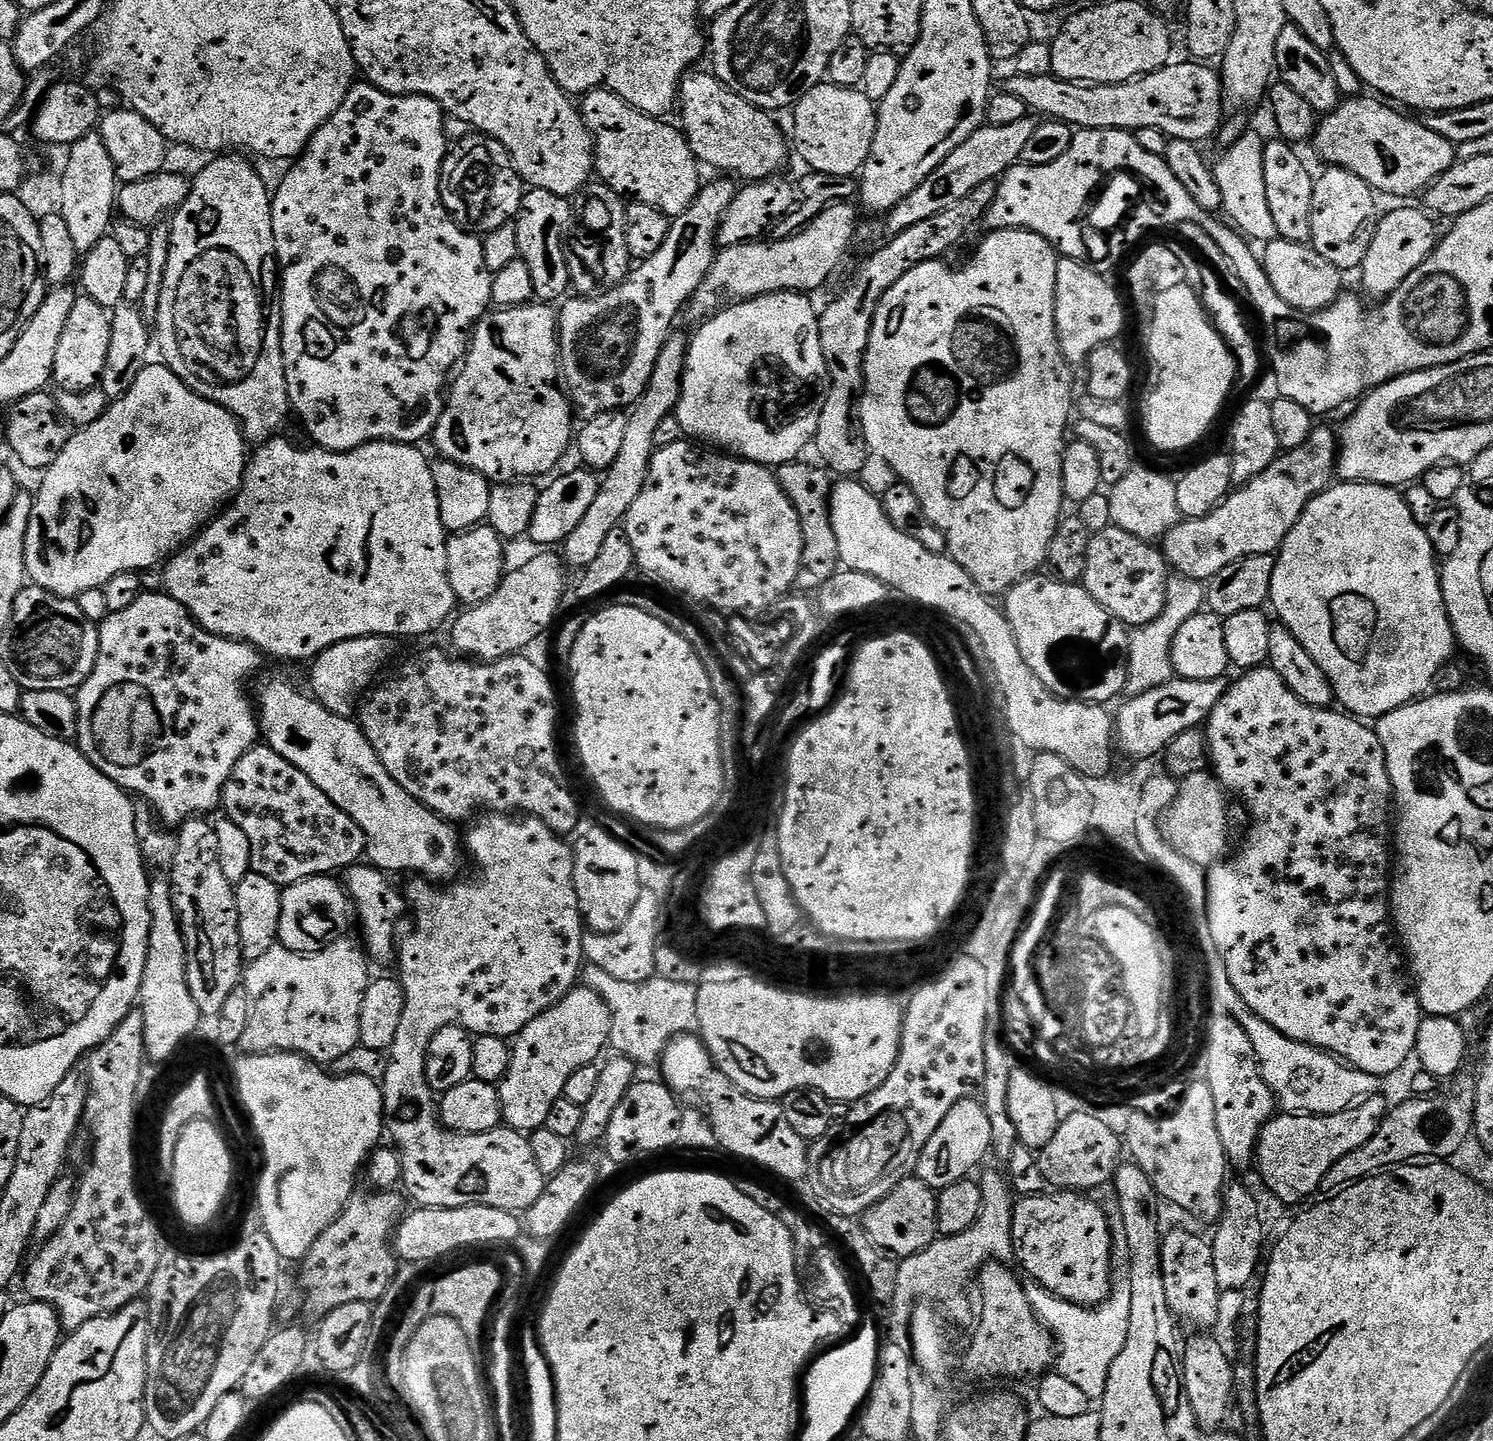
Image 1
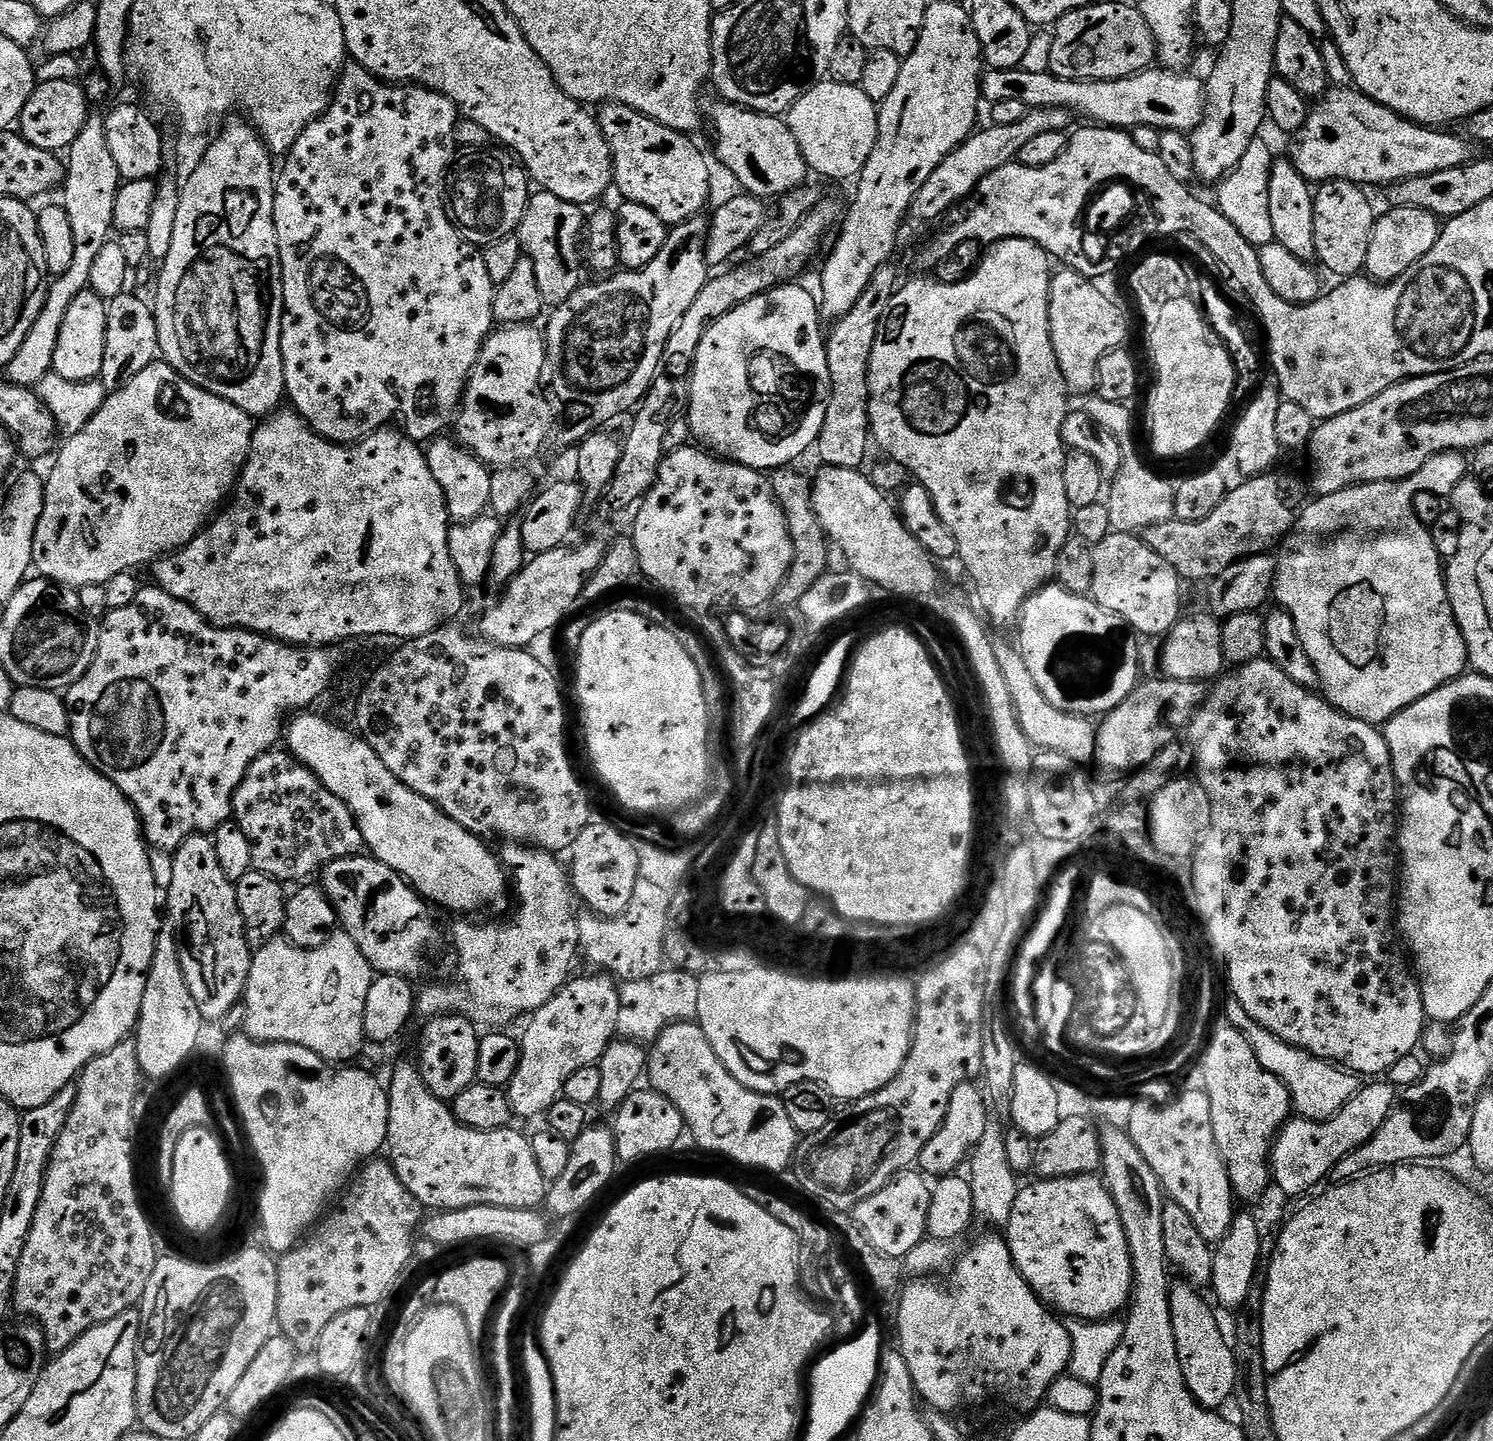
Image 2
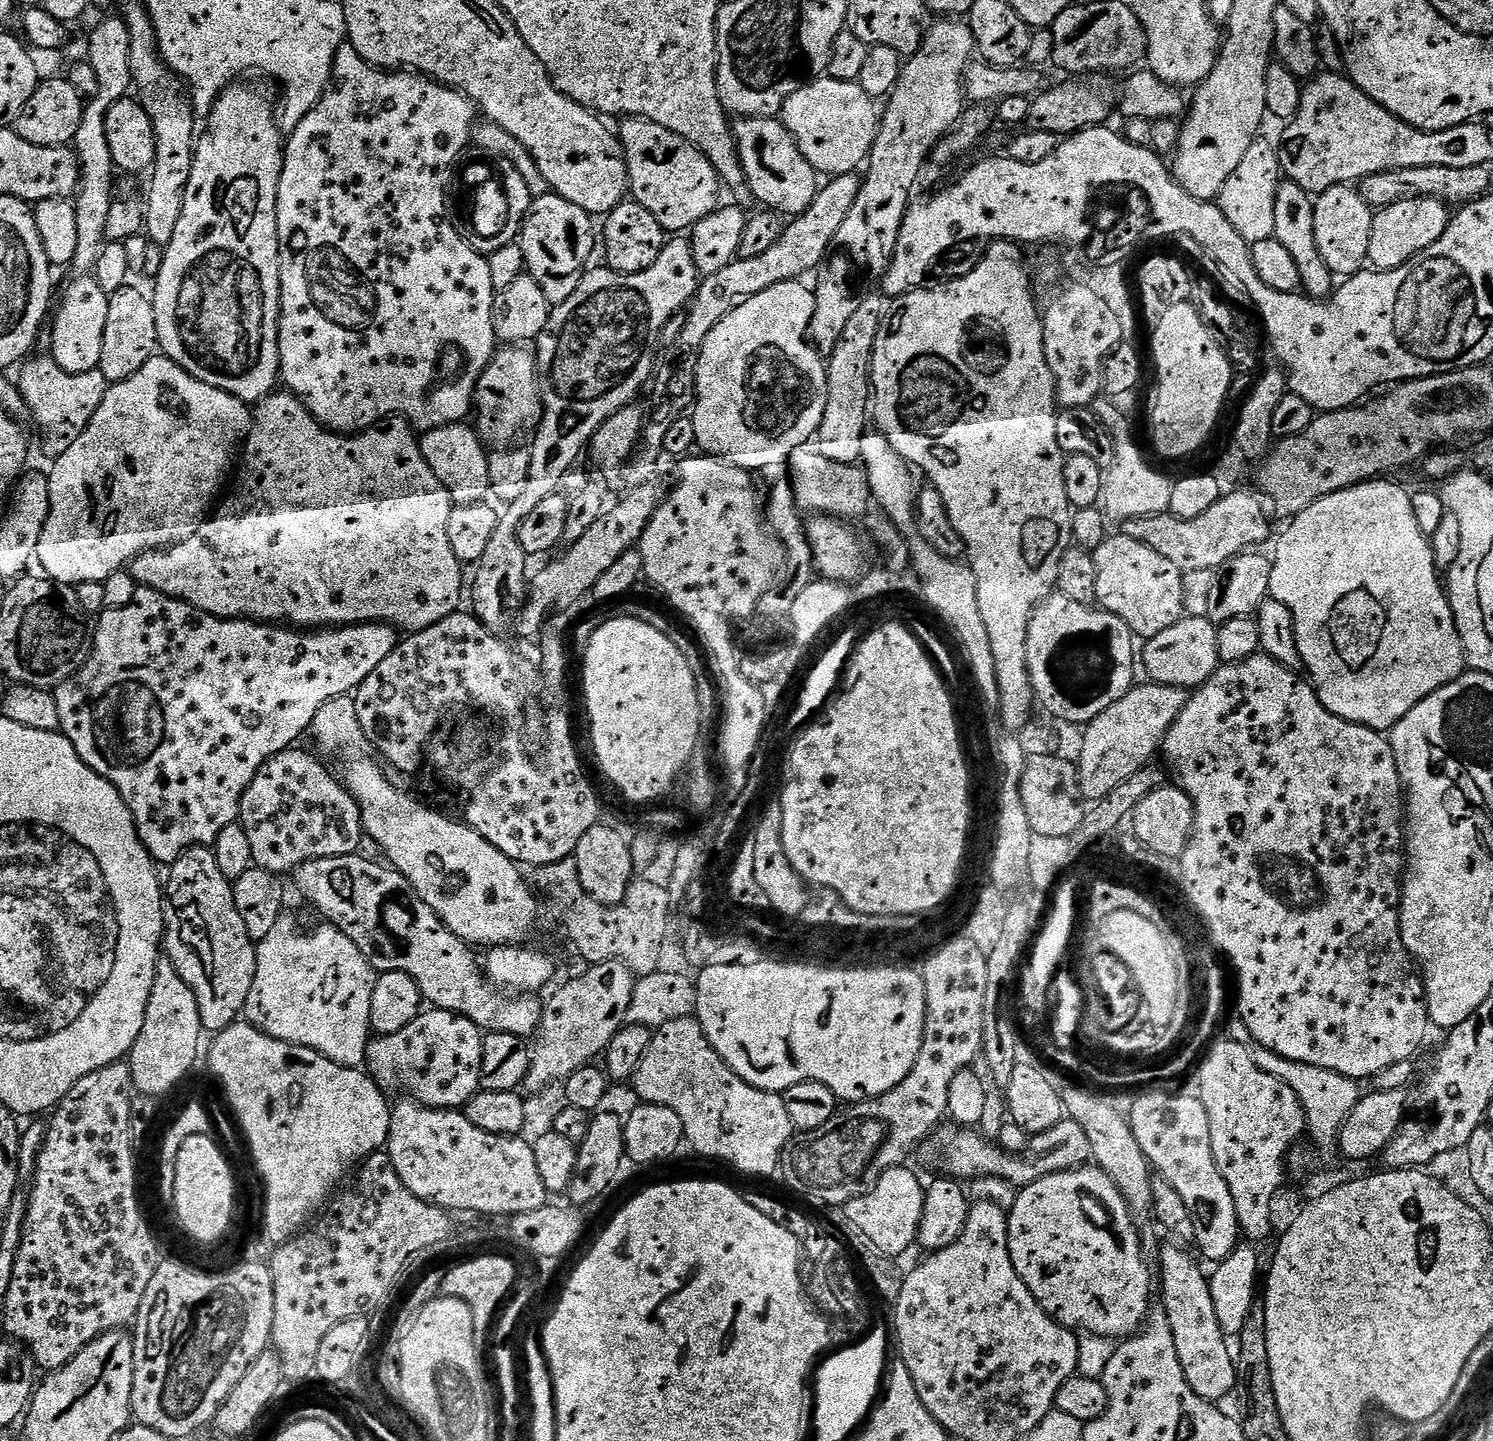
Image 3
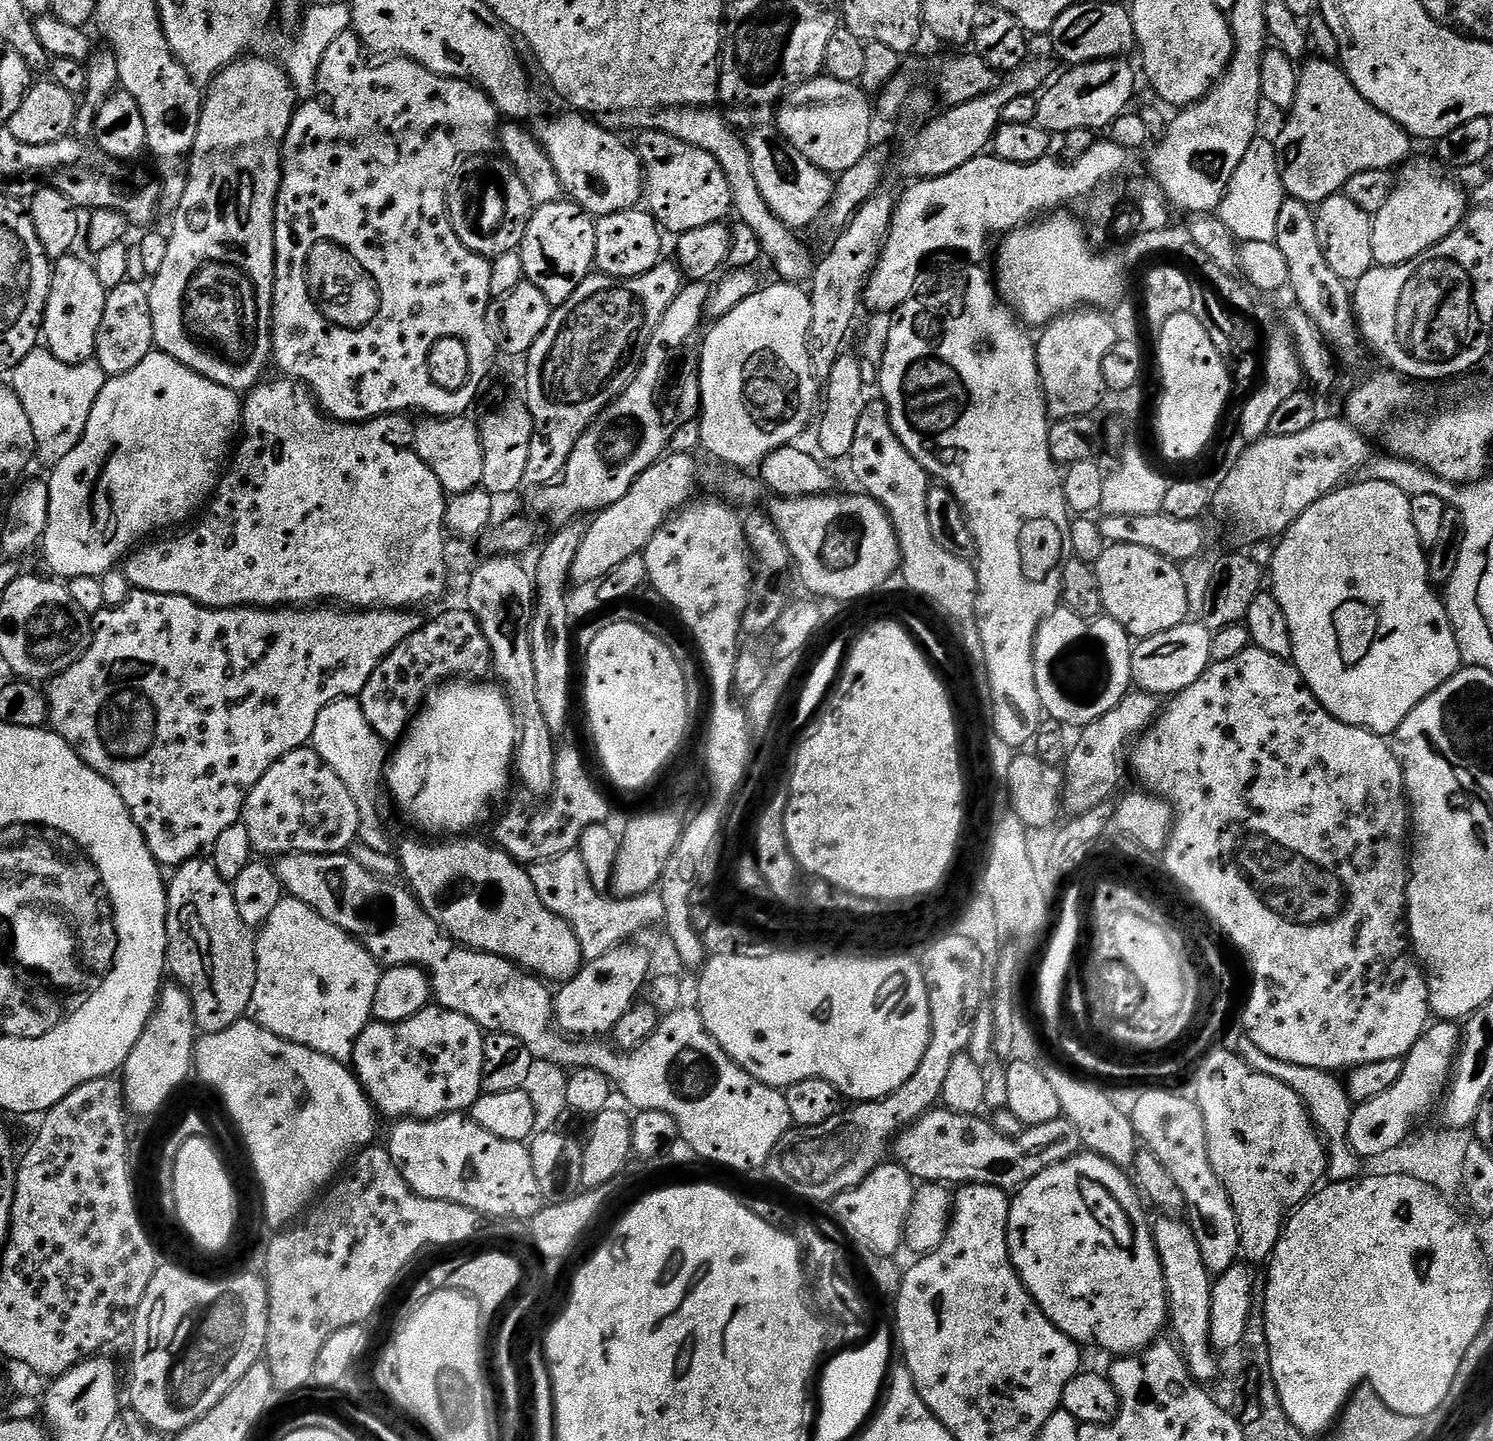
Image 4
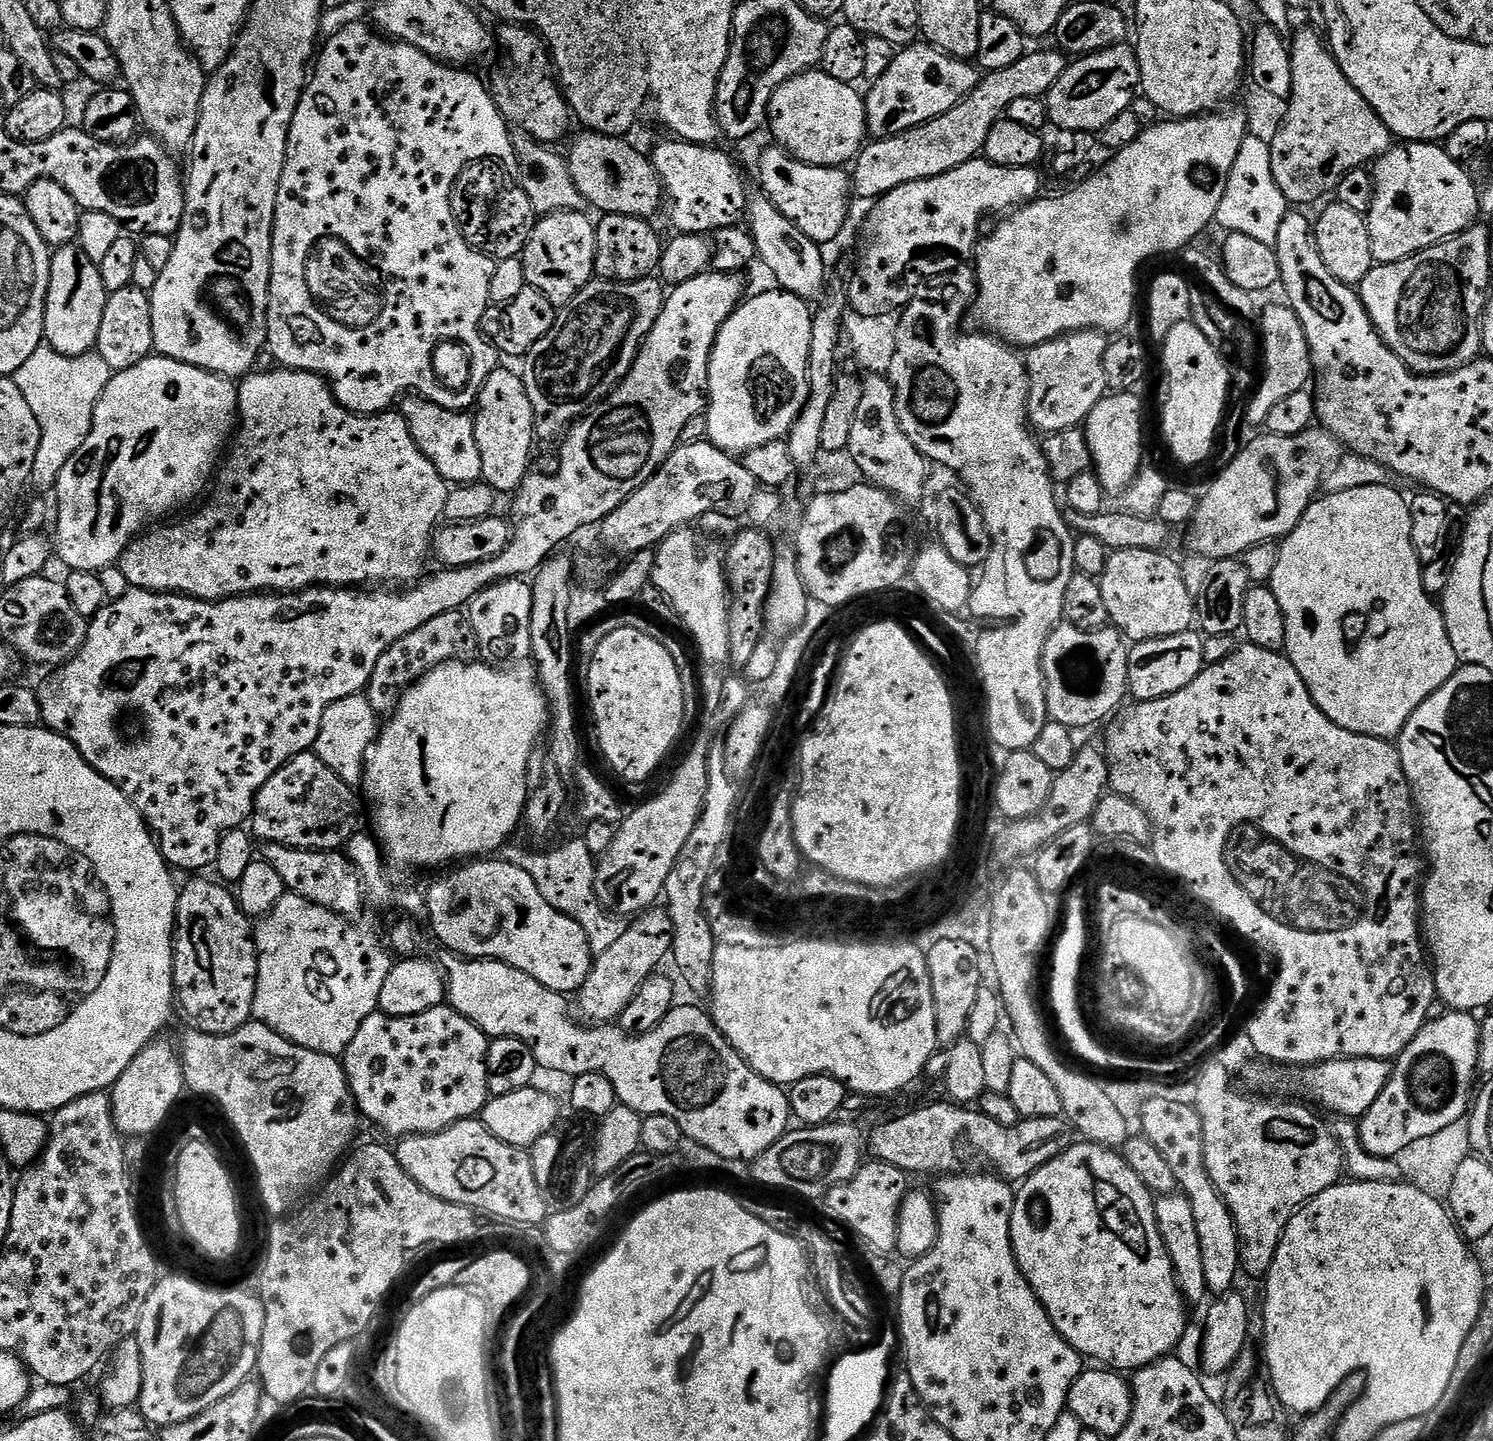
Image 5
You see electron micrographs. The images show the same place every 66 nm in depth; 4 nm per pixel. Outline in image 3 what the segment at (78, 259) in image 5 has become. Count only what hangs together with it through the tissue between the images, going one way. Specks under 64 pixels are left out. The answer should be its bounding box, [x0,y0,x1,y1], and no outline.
[50,275,110,375]

